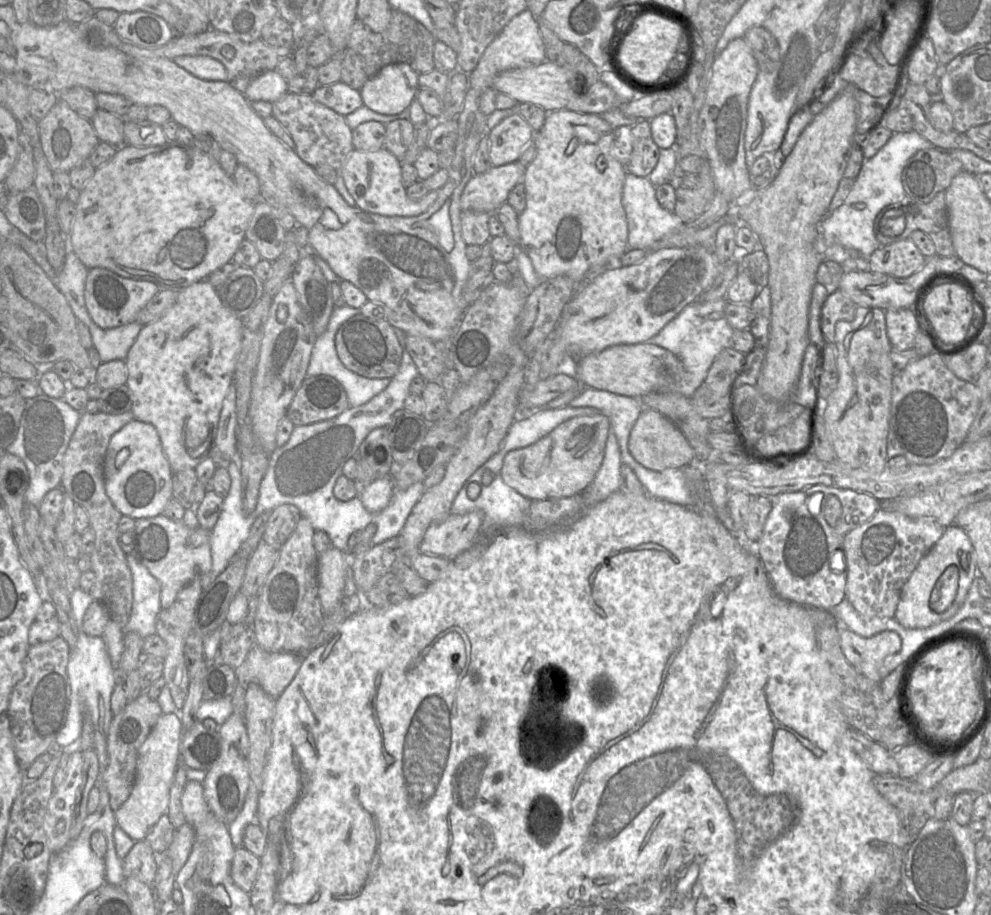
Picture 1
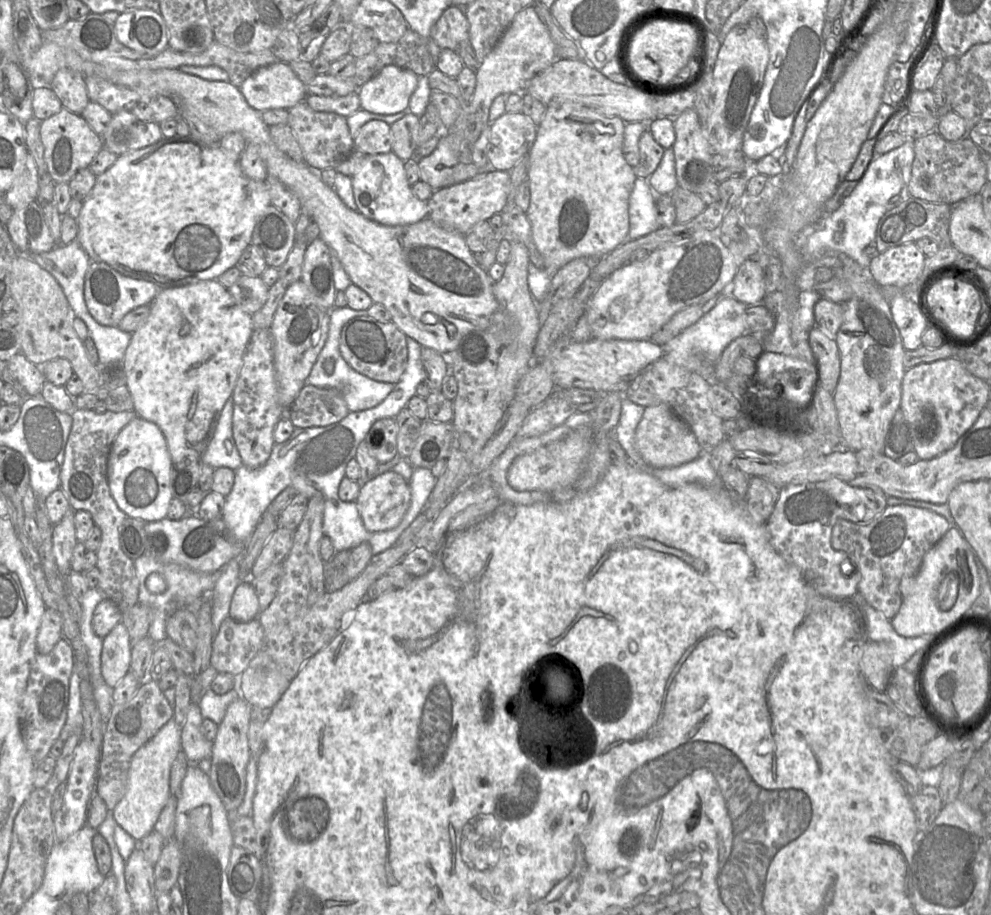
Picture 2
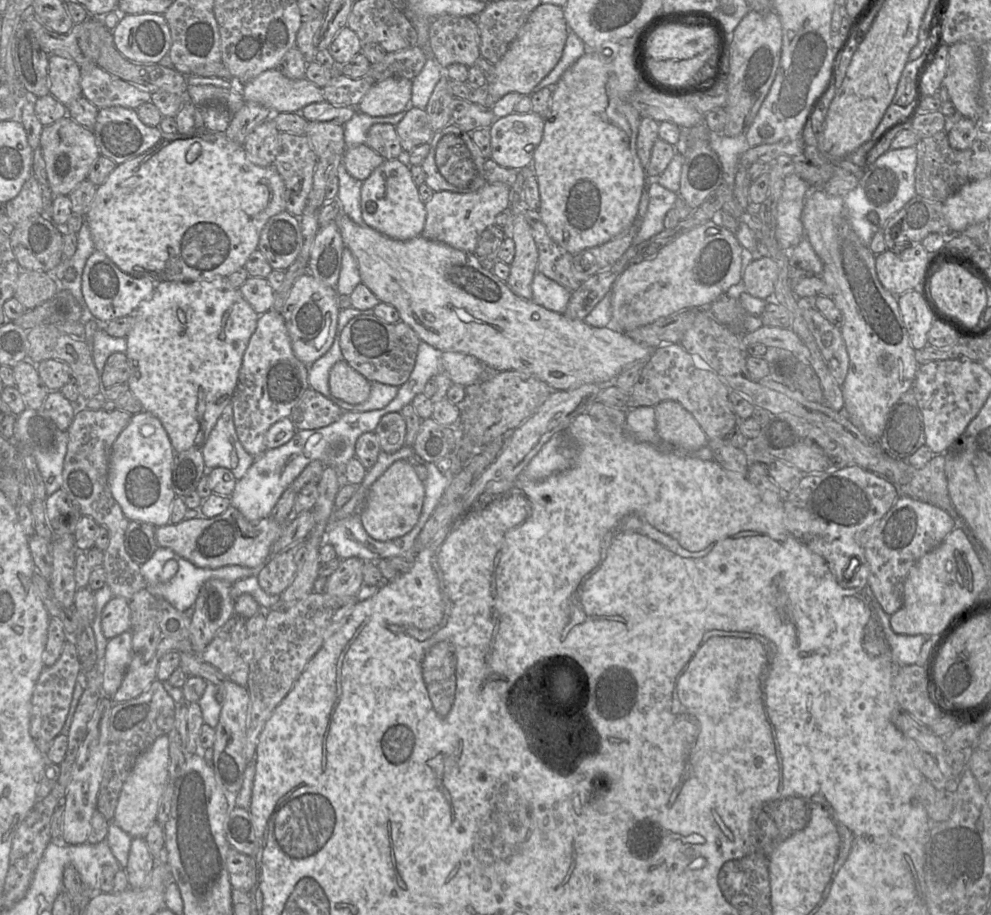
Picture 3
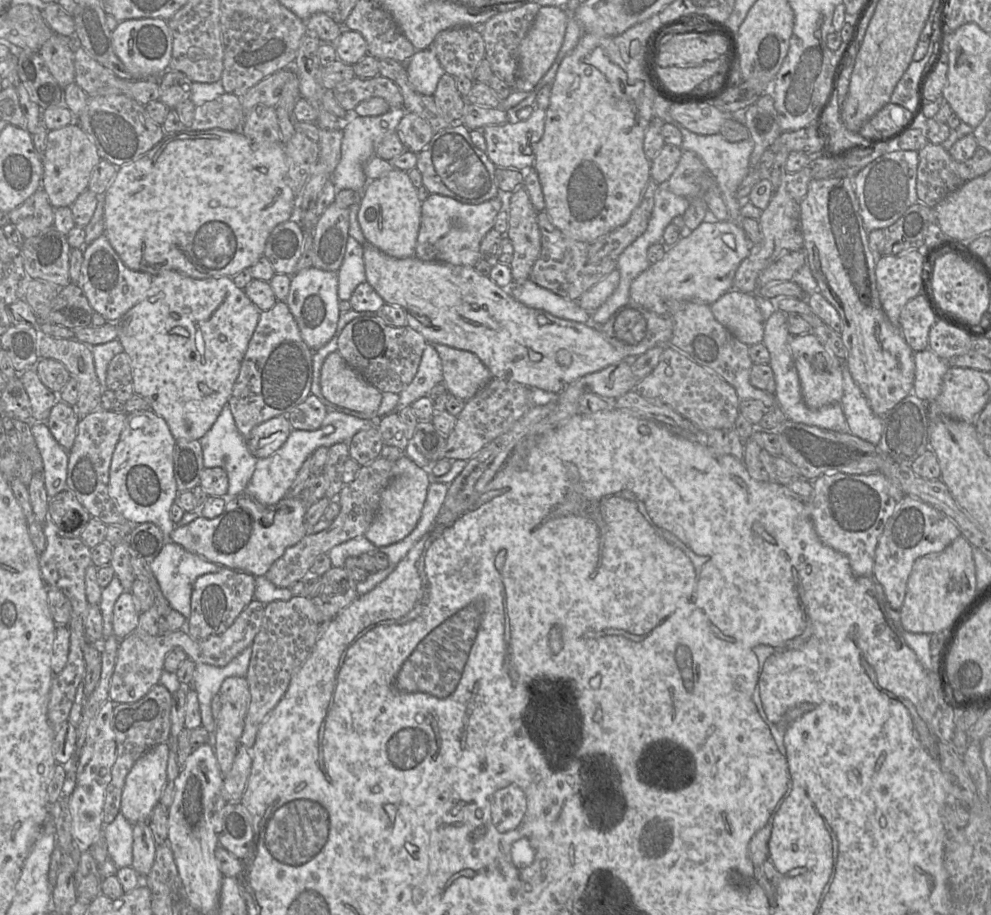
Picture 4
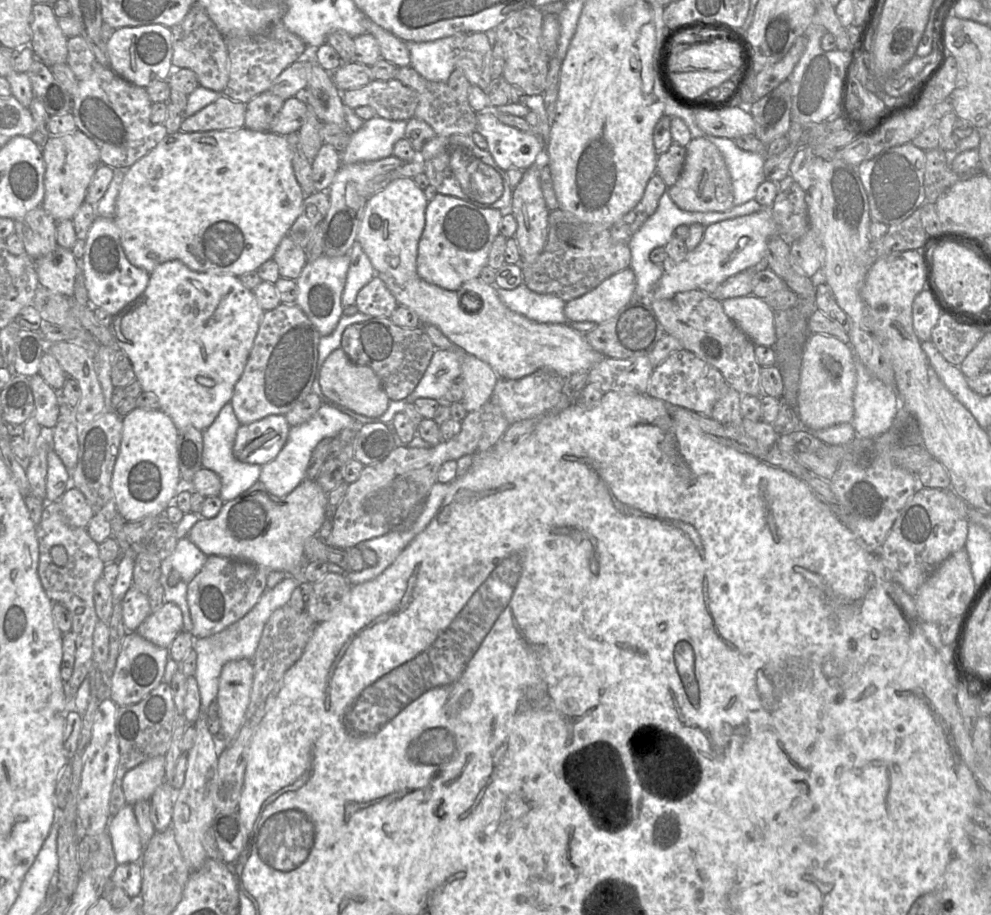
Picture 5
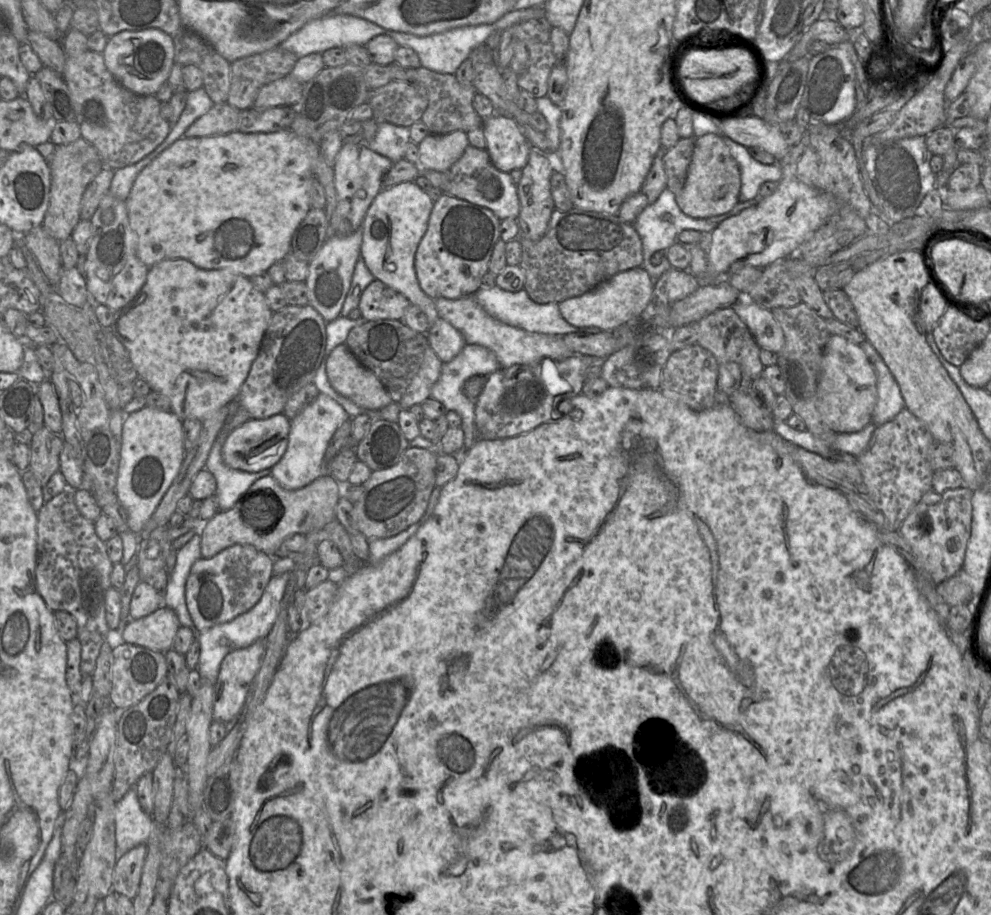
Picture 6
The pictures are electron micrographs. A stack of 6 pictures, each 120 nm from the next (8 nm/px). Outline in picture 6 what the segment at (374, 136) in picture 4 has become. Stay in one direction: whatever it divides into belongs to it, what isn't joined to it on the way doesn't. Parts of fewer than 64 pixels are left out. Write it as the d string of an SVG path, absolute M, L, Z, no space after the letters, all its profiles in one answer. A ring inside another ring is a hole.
M388 122L377 126L374 139L368 143L362 142L370 150L389 158L392 162L404 159L407 143L410 141L410 129Z

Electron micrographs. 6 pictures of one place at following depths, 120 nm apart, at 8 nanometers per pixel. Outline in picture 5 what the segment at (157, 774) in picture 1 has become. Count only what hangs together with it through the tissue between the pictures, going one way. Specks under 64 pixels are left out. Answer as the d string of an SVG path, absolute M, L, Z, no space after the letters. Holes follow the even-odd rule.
M156 756L128 771L123 778L126 803L150 801L156 789L165 782L165 756Z

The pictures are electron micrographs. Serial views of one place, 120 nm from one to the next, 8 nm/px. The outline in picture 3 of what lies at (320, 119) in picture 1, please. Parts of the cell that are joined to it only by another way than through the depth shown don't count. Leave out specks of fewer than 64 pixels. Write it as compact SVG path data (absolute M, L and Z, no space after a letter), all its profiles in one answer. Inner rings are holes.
M308 121L305 131L311 148L318 158L325 152L344 155L344 126L333 122Z

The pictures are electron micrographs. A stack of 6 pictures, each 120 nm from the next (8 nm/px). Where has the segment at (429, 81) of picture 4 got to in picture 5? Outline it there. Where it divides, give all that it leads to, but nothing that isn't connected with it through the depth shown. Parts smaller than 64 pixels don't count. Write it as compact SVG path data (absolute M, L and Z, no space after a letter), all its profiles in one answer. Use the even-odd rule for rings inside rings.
M457 35L428 42L407 41L410 52L410 66L430 81L447 82L455 69L454 46Z

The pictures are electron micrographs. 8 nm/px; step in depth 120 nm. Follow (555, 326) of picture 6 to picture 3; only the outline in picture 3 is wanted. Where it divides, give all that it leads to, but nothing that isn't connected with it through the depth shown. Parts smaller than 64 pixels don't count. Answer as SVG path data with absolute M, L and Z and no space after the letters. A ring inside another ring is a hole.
M536 271L531 283L532 298L536 304L553 312L563 314L570 299L570 291Z

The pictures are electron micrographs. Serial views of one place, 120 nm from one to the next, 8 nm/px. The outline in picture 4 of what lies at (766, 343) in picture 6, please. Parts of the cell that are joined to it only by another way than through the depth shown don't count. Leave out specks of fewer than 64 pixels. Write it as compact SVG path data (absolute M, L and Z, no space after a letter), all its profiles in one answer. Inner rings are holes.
M731 289L710 305L715 319L748 346L761 343L764 338L765 320L755 296L756 293Z

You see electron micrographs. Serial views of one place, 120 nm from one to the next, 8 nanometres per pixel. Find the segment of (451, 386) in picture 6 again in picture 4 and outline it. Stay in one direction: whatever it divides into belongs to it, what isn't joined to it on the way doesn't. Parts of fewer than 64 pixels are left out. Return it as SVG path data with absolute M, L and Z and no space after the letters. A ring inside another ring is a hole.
M427 343L418 371L412 382L399 394L399 401L393 412L399 413L416 400L429 395L431 389L443 382L442 362L437 350Z

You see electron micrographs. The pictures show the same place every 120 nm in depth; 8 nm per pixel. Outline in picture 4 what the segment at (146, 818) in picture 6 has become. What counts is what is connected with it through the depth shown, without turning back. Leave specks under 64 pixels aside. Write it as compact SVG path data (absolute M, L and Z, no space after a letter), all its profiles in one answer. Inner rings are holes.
M122 813L103 828L109 861L115 868L130 867L133 863L133 826Z

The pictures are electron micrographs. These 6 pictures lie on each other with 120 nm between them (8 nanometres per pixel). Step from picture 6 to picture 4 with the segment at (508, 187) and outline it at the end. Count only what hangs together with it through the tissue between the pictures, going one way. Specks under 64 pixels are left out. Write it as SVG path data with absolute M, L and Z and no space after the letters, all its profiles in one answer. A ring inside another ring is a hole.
M463 124L444 128L434 133L428 145L418 153L416 168L421 172L423 185L431 194L441 194L454 198L465 204L477 205L499 196L496 166L487 153L478 149L471 140L470 130Z

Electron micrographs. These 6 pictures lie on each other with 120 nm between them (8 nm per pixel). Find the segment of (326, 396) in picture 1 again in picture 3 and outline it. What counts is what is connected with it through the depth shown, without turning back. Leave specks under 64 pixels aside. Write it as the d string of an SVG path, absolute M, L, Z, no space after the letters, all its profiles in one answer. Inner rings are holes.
M308 388L292 409L290 419L297 430L326 427L336 422L343 410L333 401Z

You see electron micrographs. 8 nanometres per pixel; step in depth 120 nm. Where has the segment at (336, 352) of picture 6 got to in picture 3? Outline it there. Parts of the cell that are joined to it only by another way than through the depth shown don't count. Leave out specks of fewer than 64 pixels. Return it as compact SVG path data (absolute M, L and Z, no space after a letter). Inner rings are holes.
M345 360L332 366L328 383L331 394L349 404L360 404L370 394L370 382Z

